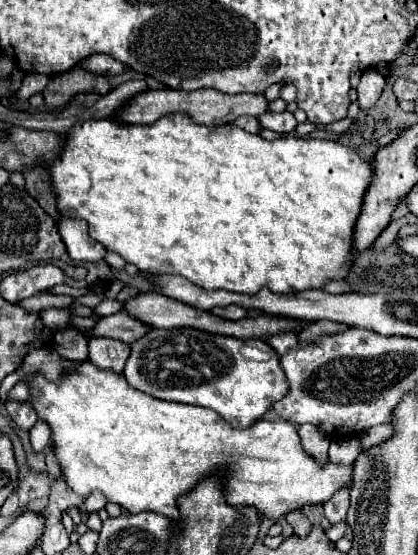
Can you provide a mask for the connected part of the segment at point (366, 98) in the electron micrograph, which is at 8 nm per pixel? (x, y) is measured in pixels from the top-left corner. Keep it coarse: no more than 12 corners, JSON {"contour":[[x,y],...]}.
{"contour":[[367,69],[357,87],[361,109],[373,107],[385,77]]}

